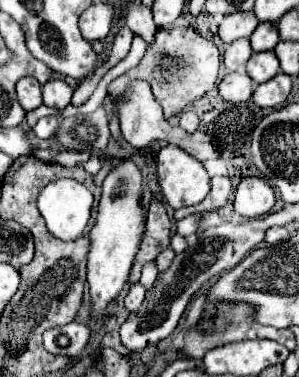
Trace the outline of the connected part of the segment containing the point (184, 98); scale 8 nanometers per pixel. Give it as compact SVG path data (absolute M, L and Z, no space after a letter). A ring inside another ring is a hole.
M191 26L159 28L157 34L155 34L155 42L149 48L151 50L147 50L147 54L139 62L139 66L125 74L125 80L109 84L109 92L111 94L117 96L117 94L121 94L129 86L129 80L143 78L143 80L147 80L151 84L153 96L161 104L161 108L165 110L165 118L169 120L169 118L181 114L187 104L193 104L197 98L203 98L215 86L217 70L219 70L219 50L217 50L217 46L213 42L203 38ZM161 52L167 54L167 58L165 58L165 74L169 74L169 78L165 78L163 84L153 74L155 66L157 66L157 54L161 54Z

